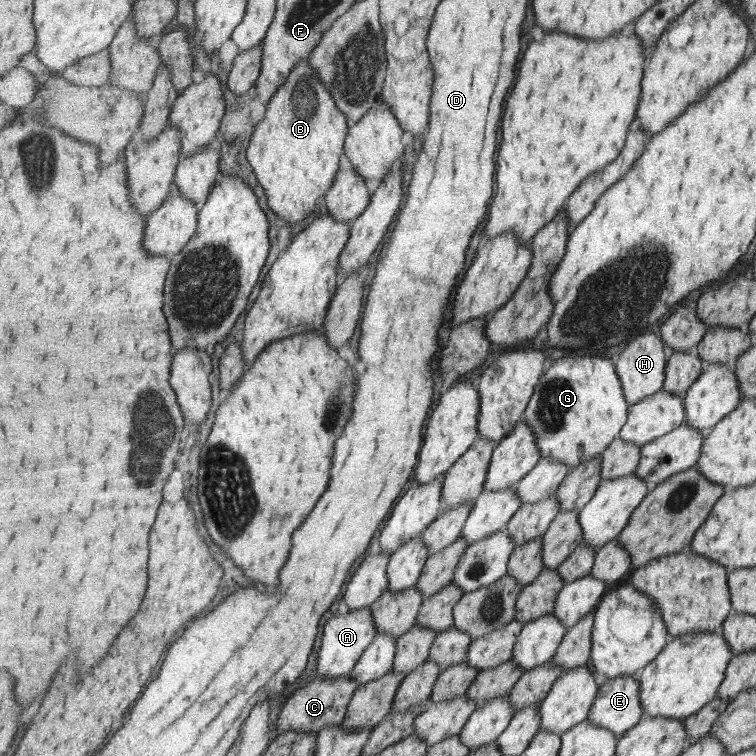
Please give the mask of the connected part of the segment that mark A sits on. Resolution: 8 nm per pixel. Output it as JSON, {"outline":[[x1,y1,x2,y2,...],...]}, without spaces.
{"outline":[[372,608,349,611,345,616,335,614,329,618,323,628,323,638,316,660,318,676,342,678,351,674,376,637,378,637,378,624,375,623]]}

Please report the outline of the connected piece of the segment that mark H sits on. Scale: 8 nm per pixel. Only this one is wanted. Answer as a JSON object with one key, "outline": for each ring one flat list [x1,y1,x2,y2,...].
{"outline":[[648,332,647,334,639,334,639,338,629,342,628,346,625,346,623,354,620,354,620,357,615,360,627,402,630,402,631,405,639,404,643,399,664,390,666,366,668,363,665,345,666,343,662,337,659,338,655,334]]}

